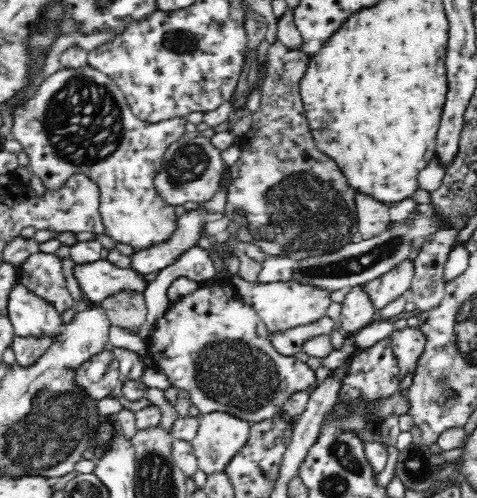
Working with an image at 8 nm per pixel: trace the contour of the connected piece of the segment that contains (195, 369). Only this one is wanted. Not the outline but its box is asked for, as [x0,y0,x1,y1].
[145,275,314,424]

